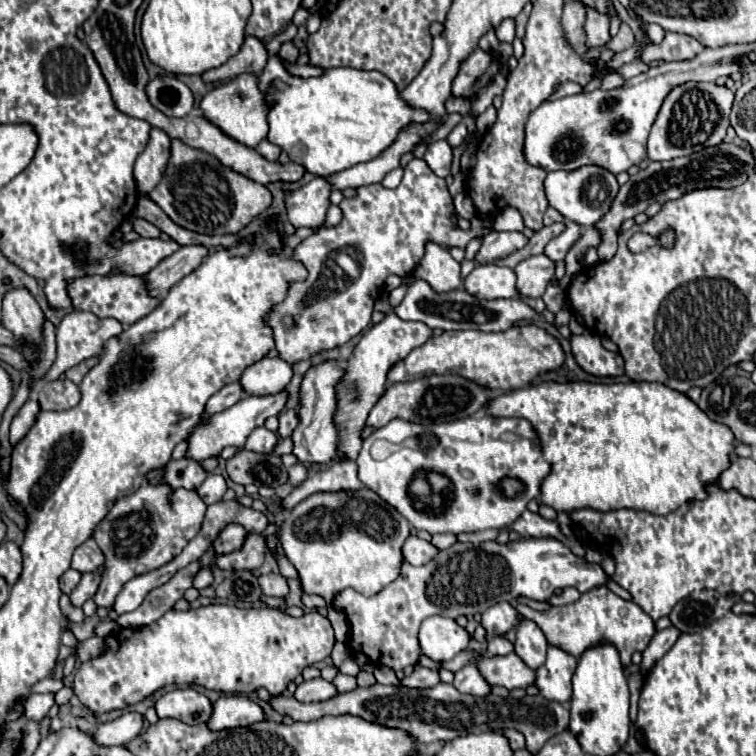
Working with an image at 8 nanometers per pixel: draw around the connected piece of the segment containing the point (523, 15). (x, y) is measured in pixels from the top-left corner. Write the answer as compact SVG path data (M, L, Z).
M528 3L522 11L520 11L520 15L514 19L516 21L516 37L524 37L524 27L526 27L526 21L528 21L528 17L530 17L530 11L532 11L532 3Z

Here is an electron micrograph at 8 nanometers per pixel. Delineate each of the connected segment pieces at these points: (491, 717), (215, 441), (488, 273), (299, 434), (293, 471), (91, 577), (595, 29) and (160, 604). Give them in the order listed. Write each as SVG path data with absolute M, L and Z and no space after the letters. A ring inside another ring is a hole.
M438 683L428 689L410 689L404 685L372 685L372 687L356 687L350 693L340 693L328 701L320 703L300 703L292 695L280 695L270 701L270 705L278 713L290 715L294 721L318 721L326 715L354 715L370 723L378 723L382 727L402 729L410 737L416 739L418 745L428 745L432 741L452 741L456 737L468 733L484 733L484 731L502 731L502 729L518 729L526 735L526 749L530 753L538 753L542 745L562 733L568 727L568 709L560 703L550 701L542 695L522 697L522 699L502 699L496 695L482 697L480 701L472 695L460 693L454 685Z
M282 389L274 395L248 395L244 399L240 399L234 407L222 411L222 413L214 413L210 415L210 419L206 423L200 421L198 425L198 431L194 431L194 435L188 439L190 443L190 449L188 449L188 455L190 459L198 459L198 461L204 461L208 457L218 457L218 453L228 447L228 445L234 445L234 447L244 447L246 445L246 439L250 437L250 433L258 427L264 425L264 421L272 415L280 415L280 411L286 407L286 401L288 401L288 391Z
M494 263L476 265L466 277L464 289L478 299L524 299L516 289L516 273Z
M326 361L318 367L312 367L304 375L302 389L300 389L302 391L302 401L300 401L300 407L298 407L300 425L292 433L292 439L294 439L294 451L292 453L302 463L328 465L336 455L336 431L334 431L332 415L334 415L334 387L336 387L338 379L342 379L342 367L334 361Z
M296 463L288 469L288 481L292 485L300 485L304 479L306 479L306 467L302 463Z
M94 571L94 573L84 573L78 587L74 589L74 593L70 593L70 601L72 605L76 607L82 607L84 601L92 599L94 593L98 591L98 585L102 581L102 573L100 571Z
M586 5L586 21L584 21L584 31L586 31L586 45L590 49L594 47L604 47L612 37L610 37L610 13L600 13L594 7Z
M194 561L190 565L186 565L184 569L180 569L166 585L162 587L156 587L154 591L148 593L148 597L144 599L144 603L132 611L132 613L126 613L126 615L120 615L118 617L118 623L122 627L144 627L144 625L150 625L154 623L156 619L160 619L166 611L172 609L172 605L182 599L184 591L192 587L192 581L196 577L196 573L200 571L200 563Z

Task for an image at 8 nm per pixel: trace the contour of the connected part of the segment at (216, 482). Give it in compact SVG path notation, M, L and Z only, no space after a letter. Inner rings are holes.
M208 475L206 483L202 483L202 487L198 487L198 495L202 497L202 501L206 505L218 503L222 499L222 495L226 493L226 481L222 475Z

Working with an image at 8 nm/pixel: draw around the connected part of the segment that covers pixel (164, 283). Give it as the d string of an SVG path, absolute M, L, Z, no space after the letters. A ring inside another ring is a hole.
M188 245L180 247L174 255L164 259L156 269L148 271L148 283L150 283L150 295L166 297L166 293L186 275L190 275L194 269L200 267L204 257L208 255L208 247L204 245Z

